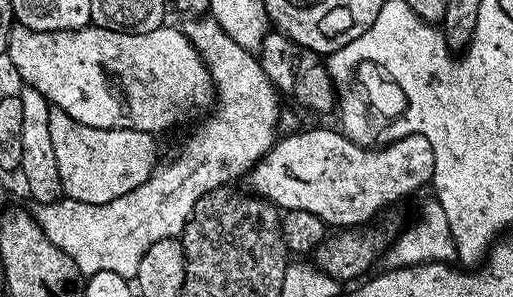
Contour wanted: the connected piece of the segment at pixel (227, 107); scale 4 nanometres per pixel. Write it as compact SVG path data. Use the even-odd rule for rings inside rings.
M189 17L184 22L183 34L191 41L193 50L201 55L203 66L209 70L211 87L216 99L215 110L212 112L214 115L186 141L181 156L171 160L166 167L158 166L153 175L147 177L143 185L131 189L131 193L123 193L123 197L104 202L103 205L91 205L90 202L77 202L63 197L55 202L34 206L33 216L37 224L53 245L58 245L75 261L82 276L88 277L97 272L113 272L130 281L134 280L144 254L156 241L178 238L184 231L199 197L213 189L232 184L235 181L232 179L239 178L241 174L242 178L252 171L254 165L264 159L279 138L277 118L281 115L281 103L277 100L279 95L272 81L261 67L260 58L252 50L236 43L212 17Z

